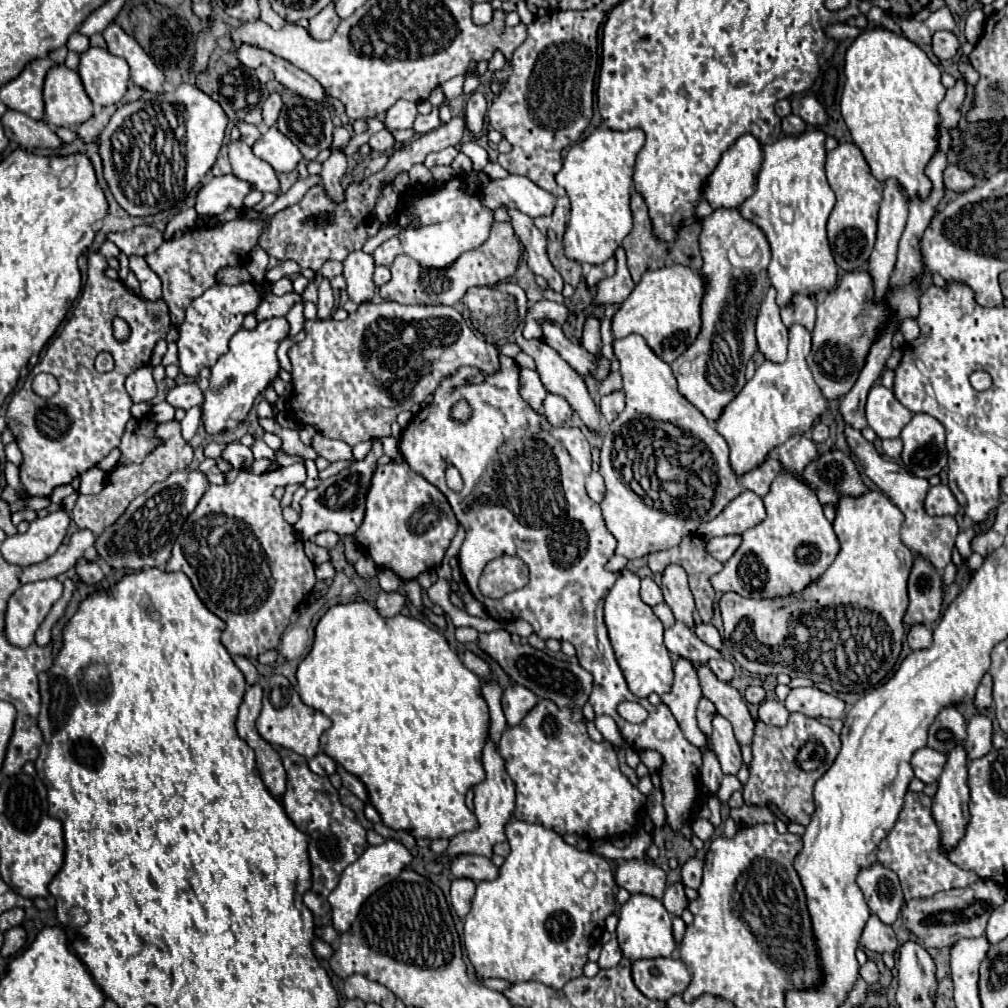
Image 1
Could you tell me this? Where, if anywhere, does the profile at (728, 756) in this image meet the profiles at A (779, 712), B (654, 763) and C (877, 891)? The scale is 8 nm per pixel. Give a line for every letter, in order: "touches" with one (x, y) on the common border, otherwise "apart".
A: apart
B: apart
C: apart

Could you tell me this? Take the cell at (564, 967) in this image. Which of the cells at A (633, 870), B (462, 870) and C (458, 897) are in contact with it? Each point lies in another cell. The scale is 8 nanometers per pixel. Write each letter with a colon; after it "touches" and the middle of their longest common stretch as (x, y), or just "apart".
A: touches (614, 878)
B: touches (491, 879)
C: touches (471, 902)

